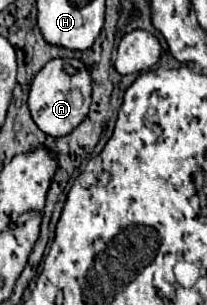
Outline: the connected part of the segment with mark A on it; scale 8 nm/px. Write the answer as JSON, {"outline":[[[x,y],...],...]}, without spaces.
{"outline":[[[63,58],[47,62],[31,82],[27,104],[33,122],[47,136],[61,138],[73,132],[85,120],[91,106],[91,76],[85,64],[81,60],[63,60]]]}

